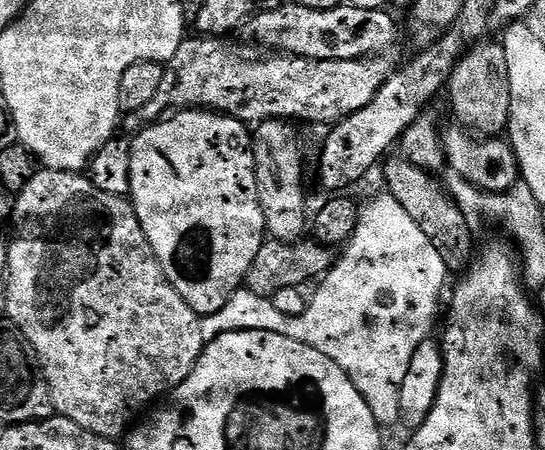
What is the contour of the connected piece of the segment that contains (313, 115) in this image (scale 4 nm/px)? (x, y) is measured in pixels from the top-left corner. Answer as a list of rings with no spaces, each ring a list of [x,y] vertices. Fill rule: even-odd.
[[[198,34],[192,37],[183,39],[181,46],[177,46],[177,54],[166,61],[161,87],[153,99],[141,106],[141,110],[122,117],[122,131],[137,133],[168,114],[184,110],[220,112],[248,126],[280,118],[334,126],[349,118],[349,114],[357,114],[361,106],[369,106],[393,71],[393,64],[382,55],[365,56],[361,60],[314,60],[290,54],[250,56],[227,38]]]

